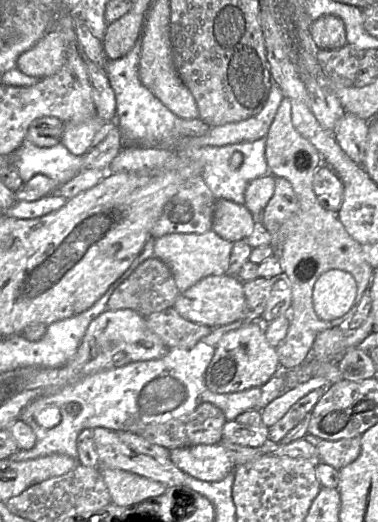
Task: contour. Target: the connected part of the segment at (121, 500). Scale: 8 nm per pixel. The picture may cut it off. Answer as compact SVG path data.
M106 468L102 471L112 503L131 506L162 495L167 487L160 482L120 469Z

